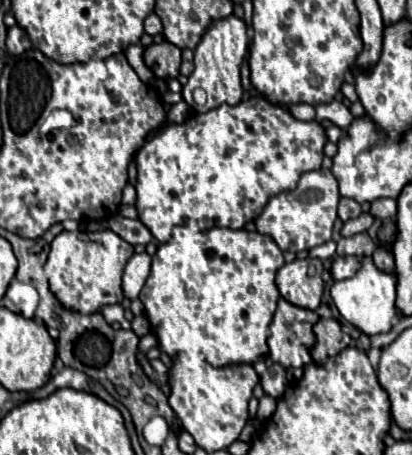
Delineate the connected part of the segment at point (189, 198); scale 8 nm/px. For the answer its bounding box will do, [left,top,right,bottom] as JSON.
[137,97,327,243]

